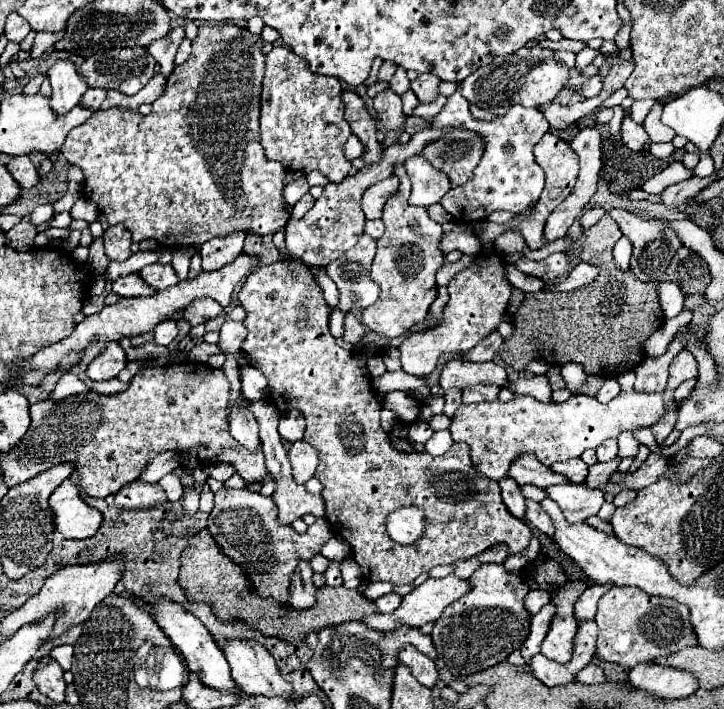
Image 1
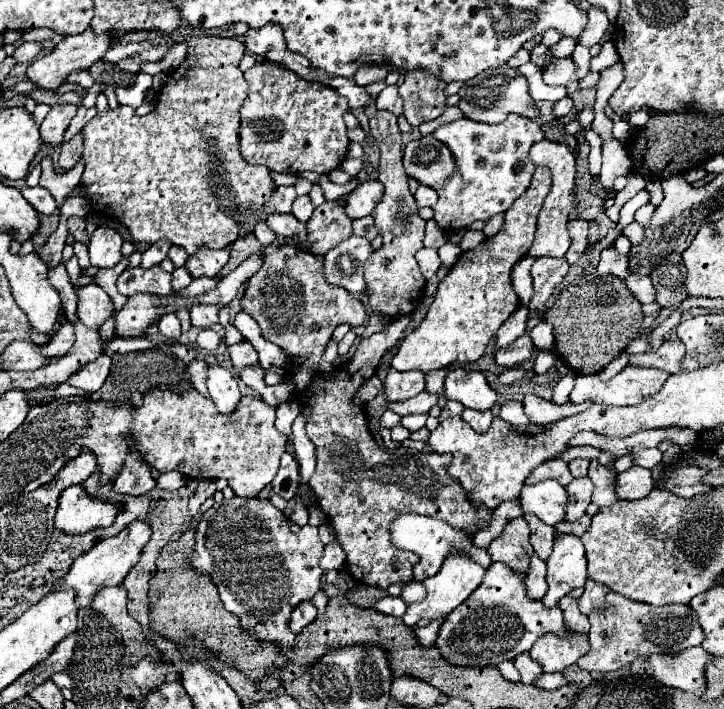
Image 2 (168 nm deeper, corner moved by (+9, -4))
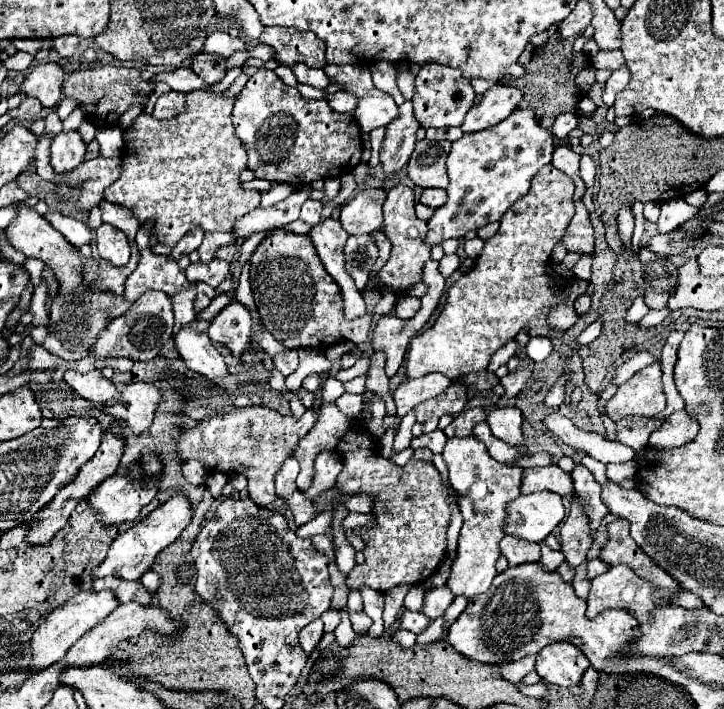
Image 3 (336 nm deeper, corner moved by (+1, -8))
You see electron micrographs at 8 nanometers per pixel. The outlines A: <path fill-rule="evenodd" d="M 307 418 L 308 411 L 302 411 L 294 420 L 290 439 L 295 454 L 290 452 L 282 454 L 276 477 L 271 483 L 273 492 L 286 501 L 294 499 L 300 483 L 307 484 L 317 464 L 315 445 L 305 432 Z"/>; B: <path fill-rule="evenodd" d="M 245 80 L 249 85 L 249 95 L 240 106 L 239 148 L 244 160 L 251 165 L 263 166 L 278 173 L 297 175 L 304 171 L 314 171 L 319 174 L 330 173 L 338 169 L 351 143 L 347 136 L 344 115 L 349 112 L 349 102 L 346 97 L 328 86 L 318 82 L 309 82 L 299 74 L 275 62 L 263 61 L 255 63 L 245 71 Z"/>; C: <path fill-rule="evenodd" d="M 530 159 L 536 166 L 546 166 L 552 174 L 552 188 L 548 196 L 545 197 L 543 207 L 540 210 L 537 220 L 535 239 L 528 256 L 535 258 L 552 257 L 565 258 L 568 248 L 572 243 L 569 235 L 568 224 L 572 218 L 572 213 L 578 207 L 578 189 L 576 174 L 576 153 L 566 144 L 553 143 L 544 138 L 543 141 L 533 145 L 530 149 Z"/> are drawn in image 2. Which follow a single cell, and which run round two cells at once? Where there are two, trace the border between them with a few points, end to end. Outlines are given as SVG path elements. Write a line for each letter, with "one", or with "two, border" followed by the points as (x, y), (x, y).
A: two, border (295, 454), (294, 457), (298, 463), (301, 482)
B: one
C: one

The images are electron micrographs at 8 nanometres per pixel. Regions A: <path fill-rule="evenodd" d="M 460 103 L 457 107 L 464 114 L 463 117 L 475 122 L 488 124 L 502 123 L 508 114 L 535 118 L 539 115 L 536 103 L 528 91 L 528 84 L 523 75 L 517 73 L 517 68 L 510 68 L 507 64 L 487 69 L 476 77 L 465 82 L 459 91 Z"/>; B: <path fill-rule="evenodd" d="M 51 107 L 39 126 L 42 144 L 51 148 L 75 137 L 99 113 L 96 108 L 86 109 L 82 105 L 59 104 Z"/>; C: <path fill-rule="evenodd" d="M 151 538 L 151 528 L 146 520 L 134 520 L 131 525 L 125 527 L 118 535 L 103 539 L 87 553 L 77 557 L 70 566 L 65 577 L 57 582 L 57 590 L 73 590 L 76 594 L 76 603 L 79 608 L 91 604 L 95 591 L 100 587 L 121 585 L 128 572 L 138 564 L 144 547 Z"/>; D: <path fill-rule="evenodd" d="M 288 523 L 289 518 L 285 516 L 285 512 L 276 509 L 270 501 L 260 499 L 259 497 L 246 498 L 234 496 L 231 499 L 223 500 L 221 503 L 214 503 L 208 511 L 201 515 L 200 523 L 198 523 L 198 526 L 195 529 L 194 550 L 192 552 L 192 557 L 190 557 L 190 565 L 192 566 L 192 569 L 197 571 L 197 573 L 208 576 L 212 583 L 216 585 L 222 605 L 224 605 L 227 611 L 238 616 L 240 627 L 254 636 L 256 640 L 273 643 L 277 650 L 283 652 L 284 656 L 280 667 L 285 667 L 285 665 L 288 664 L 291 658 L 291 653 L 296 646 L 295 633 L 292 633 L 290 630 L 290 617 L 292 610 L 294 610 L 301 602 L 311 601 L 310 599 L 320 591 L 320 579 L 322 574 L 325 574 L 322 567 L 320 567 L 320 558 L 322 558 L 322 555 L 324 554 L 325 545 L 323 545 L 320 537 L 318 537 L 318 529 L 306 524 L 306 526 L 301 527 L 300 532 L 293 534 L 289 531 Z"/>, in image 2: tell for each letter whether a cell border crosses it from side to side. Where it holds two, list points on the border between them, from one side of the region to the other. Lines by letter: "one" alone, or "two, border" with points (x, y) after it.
A: one
B: two, border (78, 106), (65, 130), (64, 136), (66, 138)
C: one
D: one

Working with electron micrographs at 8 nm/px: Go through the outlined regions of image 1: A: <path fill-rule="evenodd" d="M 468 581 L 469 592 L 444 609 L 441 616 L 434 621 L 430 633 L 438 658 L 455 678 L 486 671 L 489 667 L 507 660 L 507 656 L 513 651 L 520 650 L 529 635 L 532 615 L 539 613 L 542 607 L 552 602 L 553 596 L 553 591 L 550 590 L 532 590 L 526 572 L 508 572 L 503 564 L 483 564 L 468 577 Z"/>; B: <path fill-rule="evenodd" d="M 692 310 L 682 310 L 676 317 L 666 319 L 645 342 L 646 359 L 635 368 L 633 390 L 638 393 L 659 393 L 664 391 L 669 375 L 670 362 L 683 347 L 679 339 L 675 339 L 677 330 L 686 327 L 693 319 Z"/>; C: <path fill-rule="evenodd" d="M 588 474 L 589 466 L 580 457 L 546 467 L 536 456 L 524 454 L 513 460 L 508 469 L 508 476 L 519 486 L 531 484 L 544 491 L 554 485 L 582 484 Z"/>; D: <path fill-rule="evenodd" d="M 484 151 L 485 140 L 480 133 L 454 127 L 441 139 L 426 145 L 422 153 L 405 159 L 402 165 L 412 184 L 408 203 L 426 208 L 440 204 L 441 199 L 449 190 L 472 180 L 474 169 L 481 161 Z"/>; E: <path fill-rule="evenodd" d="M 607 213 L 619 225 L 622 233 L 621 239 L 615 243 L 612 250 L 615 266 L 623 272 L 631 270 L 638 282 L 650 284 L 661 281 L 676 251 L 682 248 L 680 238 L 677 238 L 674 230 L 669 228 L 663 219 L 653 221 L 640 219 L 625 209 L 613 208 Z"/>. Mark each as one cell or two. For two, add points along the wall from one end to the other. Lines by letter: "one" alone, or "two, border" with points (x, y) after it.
A: two, border (531, 589), (523, 599), (524, 608), (531, 615)
B: two, border (674, 339), (667, 345), (667, 350), (662, 355), (646, 357)
C: two, border (549, 467), (565, 476), (572, 483)
D: two, border (419, 154), (422, 154), (435, 168), (441, 170), (448, 177), (451, 188)
E: two, border (622, 236), (631, 243), (630, 269)

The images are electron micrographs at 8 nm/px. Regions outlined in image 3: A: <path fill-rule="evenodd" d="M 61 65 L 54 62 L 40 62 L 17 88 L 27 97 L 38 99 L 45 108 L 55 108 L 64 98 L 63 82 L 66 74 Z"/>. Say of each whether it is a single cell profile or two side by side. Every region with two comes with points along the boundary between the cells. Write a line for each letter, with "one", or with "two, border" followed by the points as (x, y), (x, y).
A: one

